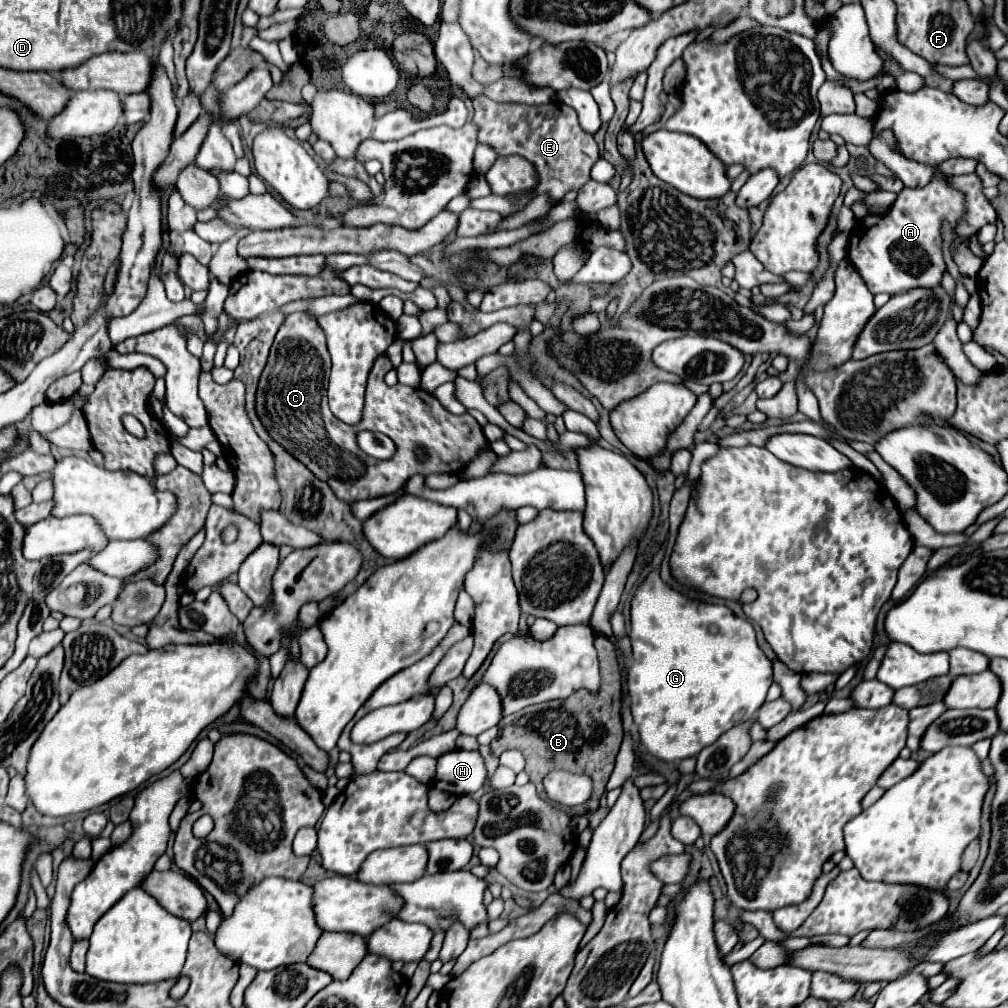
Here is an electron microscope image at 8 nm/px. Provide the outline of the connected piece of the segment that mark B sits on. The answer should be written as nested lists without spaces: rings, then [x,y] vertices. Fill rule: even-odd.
[[[605,635],[595,637],[595,649],[599,653],[601,675],[605,683],[599,695],[589,695],[587,689],[575,691],[565,701],[545,701],[539,705],[525,707],[513,715],[503,717],[505,721],[501,735],[491,743],[491,753],[499,757],[507,749],[517,749],[525,755],[529,777],[539,785],[541,779],[551,769],[565,769],[571,773],[587,773],[595,781],[593,797],[587,805],[567,809],[569,815],[581,815],[587,811],[595,811],[599,807],[599,799],[605,793],[605,785],[613,773],[615,757],[623,741],[623,725],[621,725],[621,671],[613,643]]]

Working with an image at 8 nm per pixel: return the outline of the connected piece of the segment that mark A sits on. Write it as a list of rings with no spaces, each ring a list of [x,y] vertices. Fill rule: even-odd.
[[[943,175],[931,179],[923,189],[903,189],[885,215],[867,215],[857,221],[849,235],[847,259],[873,295],[897,295],[913,287],[935,287],[941,283],[945,271],[941,253],[941,221],[949,219],[955,229],[963,211],[963,193],[951,189]]]

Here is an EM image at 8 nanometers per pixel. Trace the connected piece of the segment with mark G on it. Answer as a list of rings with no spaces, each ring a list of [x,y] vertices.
[[[659,569],[651,571],[645,581],[637,587],[633,601],[631,601],[631,643],[633,643],[633,663],[629,669],[629,695],[631,695],[631,711],[633,711],[633,719],[635,725],[639,727],[639,737],[641,743],[645,745],[645,749],[663,761],[679,761],[679,759],[687,759],[687,757],[695,757],[701,749],[705,749],[707,745],[715,743],[725,731],[729,731],[731,727],[749,721],[755,711],[765,703],[767,691],[773,683],[773,671],[771,671],[771,661],[765,657],[765,653],[759,649],[757,645],[757,637],[755,637],[755,629],[749,621],[733,615],[733,611],[725,605],[701,605],[699,601],[693,601],[689,597],[685,597],[683,593],[671,589],[659,575]]]

